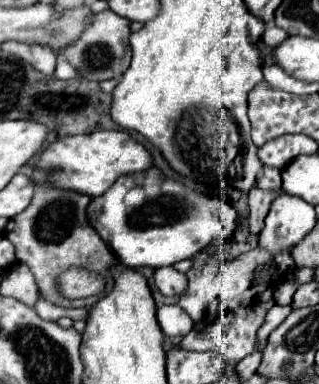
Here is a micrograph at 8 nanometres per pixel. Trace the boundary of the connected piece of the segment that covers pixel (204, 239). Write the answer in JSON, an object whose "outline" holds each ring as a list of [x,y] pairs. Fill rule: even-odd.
{"outline":[[[155,168],[121,176],[103,196],[91,200],[87,212],[91,224],[101,234],[107,234],[115,258],[133,268],[173,266],[179,260],[193,258],[215,240],[229,240],[237,228],[237,212],[227,202],[187,188]],[[129,192],[139,192],[139,196],[131,198]]]}

